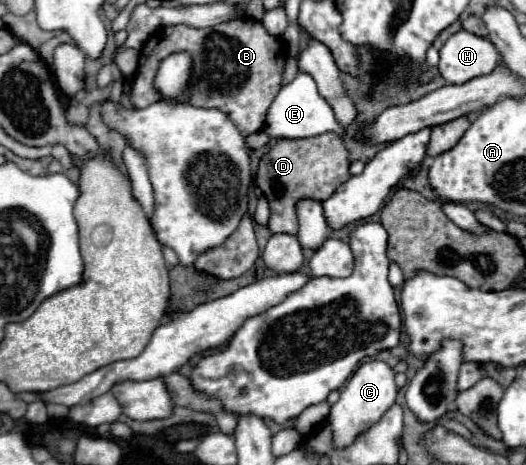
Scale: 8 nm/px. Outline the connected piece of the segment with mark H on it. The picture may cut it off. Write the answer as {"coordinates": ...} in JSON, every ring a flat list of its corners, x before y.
{"coordinates":[[460,29,442,45,438,71,446,83,462,85,474,77,488,75,498,65,498,57,500,53,488,39]]}

